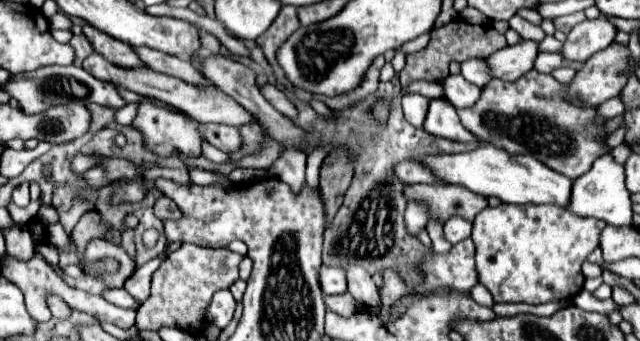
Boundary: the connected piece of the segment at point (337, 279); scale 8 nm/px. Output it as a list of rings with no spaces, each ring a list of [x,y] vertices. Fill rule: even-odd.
[[[322,265],[320,285],[322,285],[322,289],[324,289],[326,295],[346,293],[346,289],[348,289],[346,273],[344,273],[342,269],[332,269],[332,267],[328,267],[328,265]]]

